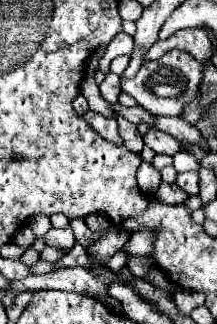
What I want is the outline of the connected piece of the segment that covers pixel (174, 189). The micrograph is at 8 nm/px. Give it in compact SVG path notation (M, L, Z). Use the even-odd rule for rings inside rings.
M161 182L161 186L157 188L157 194L155 198L163 204L183 204L187 194L177 186L177 184L167 184L167 182Z

